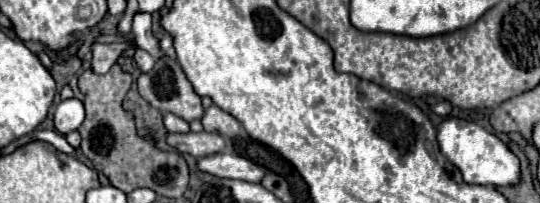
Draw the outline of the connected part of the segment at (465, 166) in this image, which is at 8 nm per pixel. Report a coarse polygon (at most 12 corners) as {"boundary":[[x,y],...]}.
{"boundary":[[444,119],[440,153],[466,183],[518,183],[518,159],[478,123]]}

